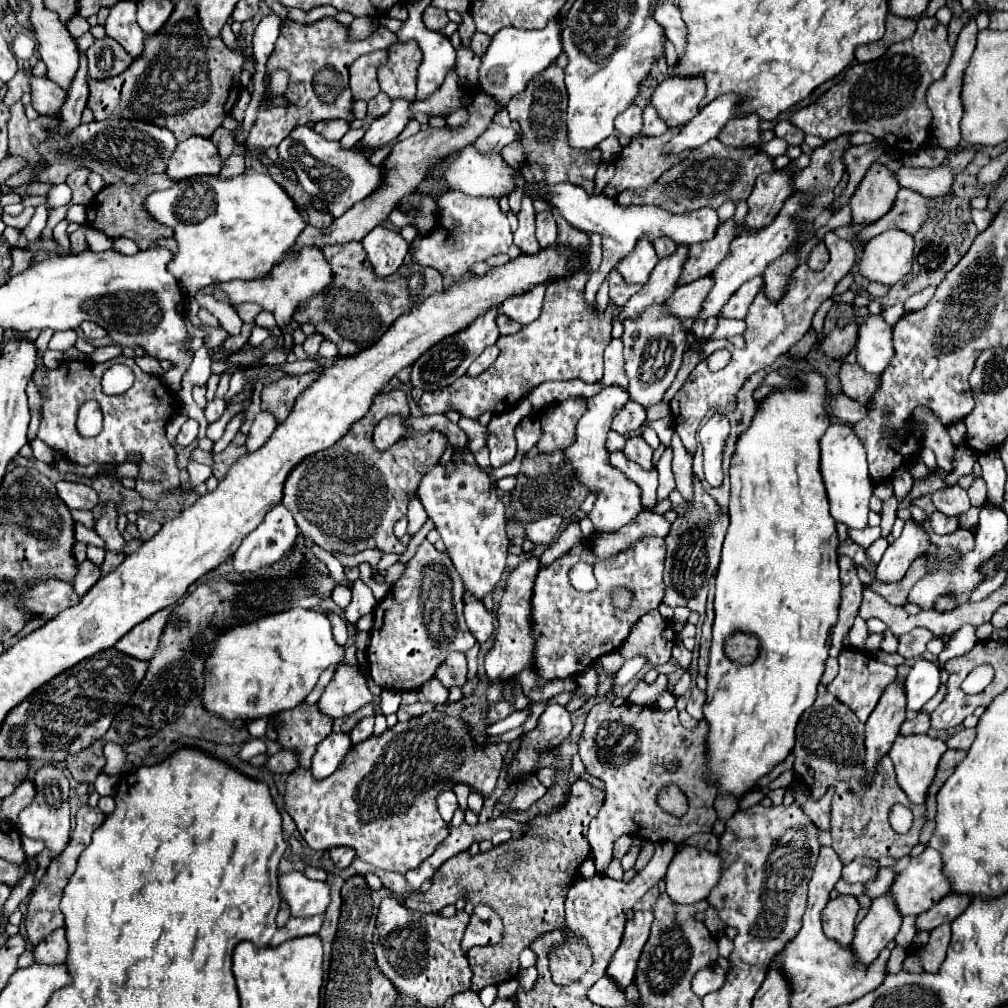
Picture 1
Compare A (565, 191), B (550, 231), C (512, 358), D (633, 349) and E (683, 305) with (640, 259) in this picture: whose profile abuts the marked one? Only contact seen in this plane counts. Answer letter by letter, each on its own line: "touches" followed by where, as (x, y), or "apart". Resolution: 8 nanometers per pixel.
A: touches (634, 246)
B: apart
C: apart
D: apart
E: apart

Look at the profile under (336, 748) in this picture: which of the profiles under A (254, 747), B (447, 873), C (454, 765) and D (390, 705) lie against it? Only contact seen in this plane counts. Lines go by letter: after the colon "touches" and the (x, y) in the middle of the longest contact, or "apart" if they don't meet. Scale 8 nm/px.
A: apart
B: apart
C: touches (333, 771)
D: apart

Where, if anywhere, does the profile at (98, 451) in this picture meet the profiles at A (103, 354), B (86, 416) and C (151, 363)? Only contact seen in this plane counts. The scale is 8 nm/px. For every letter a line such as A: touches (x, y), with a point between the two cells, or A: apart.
A: touches (106, 360)
B: touches (77, 419)
C: touches (143, 370)

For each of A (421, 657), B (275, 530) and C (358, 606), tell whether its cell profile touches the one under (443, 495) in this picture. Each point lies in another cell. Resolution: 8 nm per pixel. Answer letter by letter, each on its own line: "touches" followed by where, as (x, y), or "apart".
A: touches (456, 570)
B: apart
C: apart

